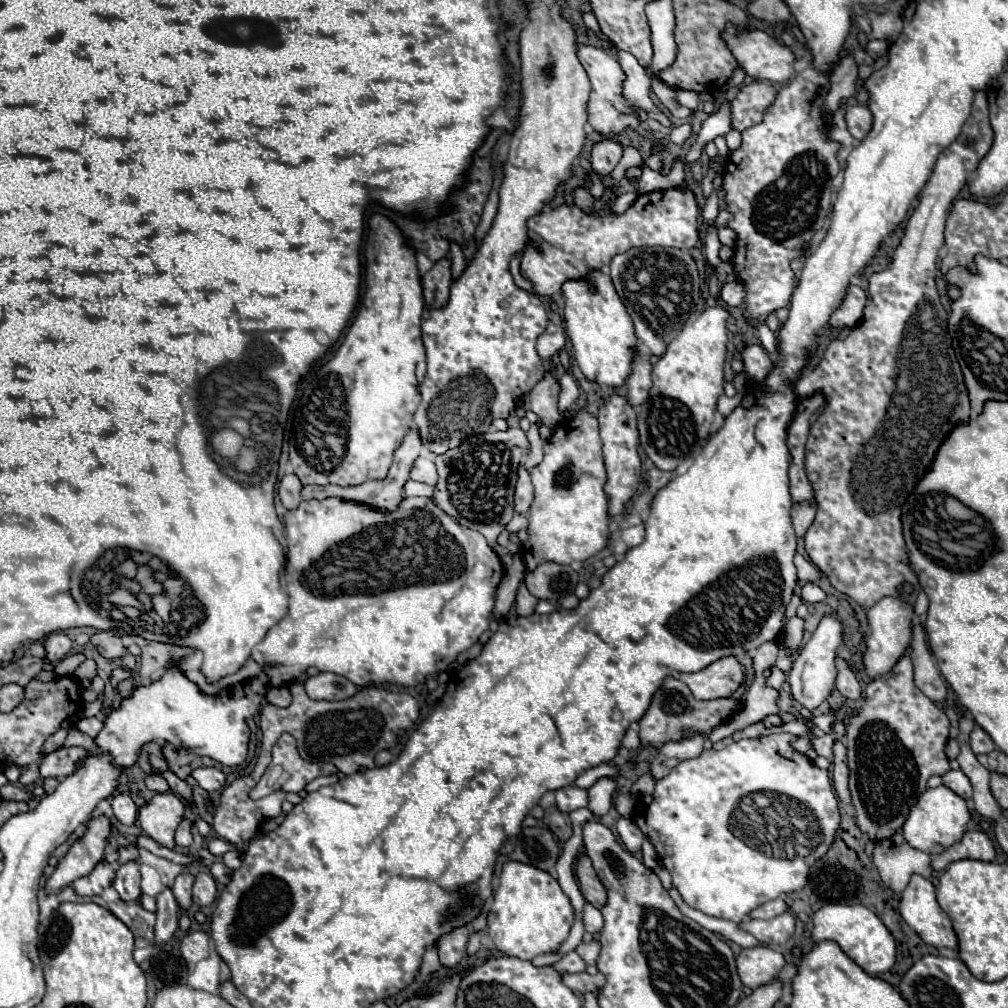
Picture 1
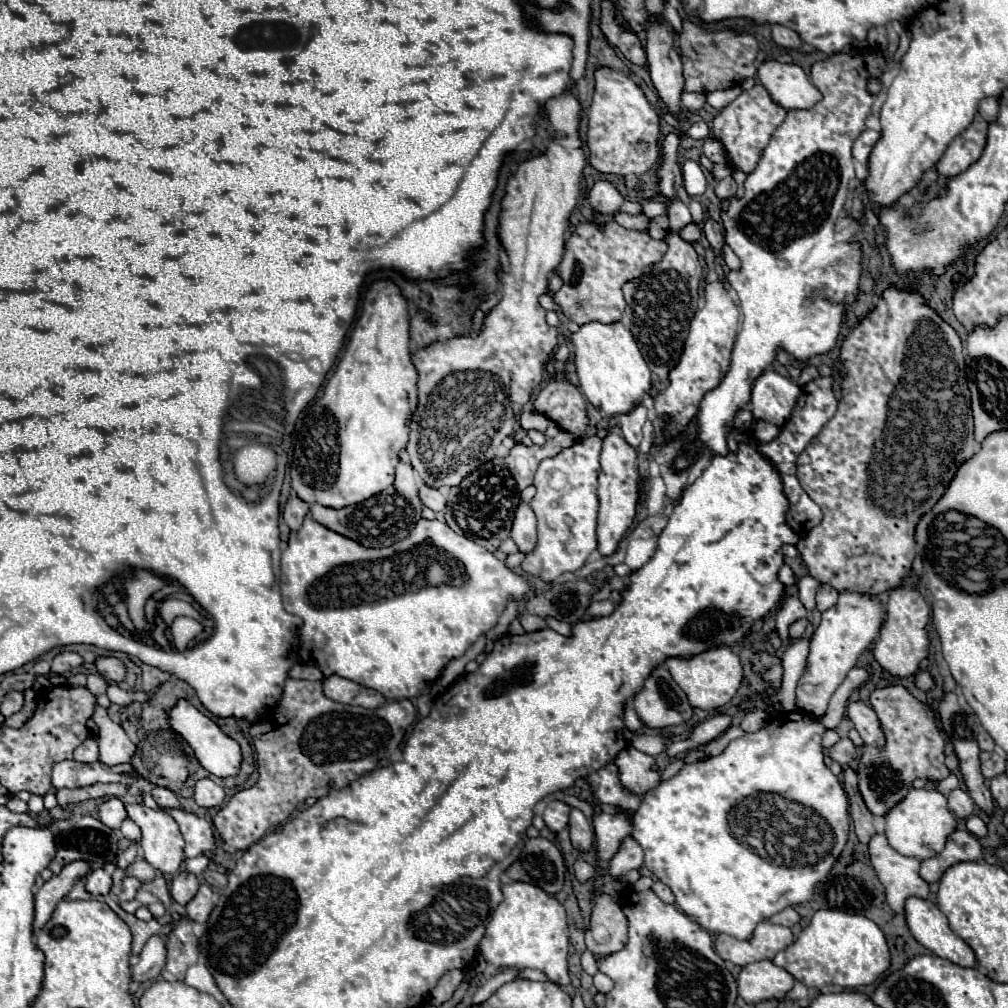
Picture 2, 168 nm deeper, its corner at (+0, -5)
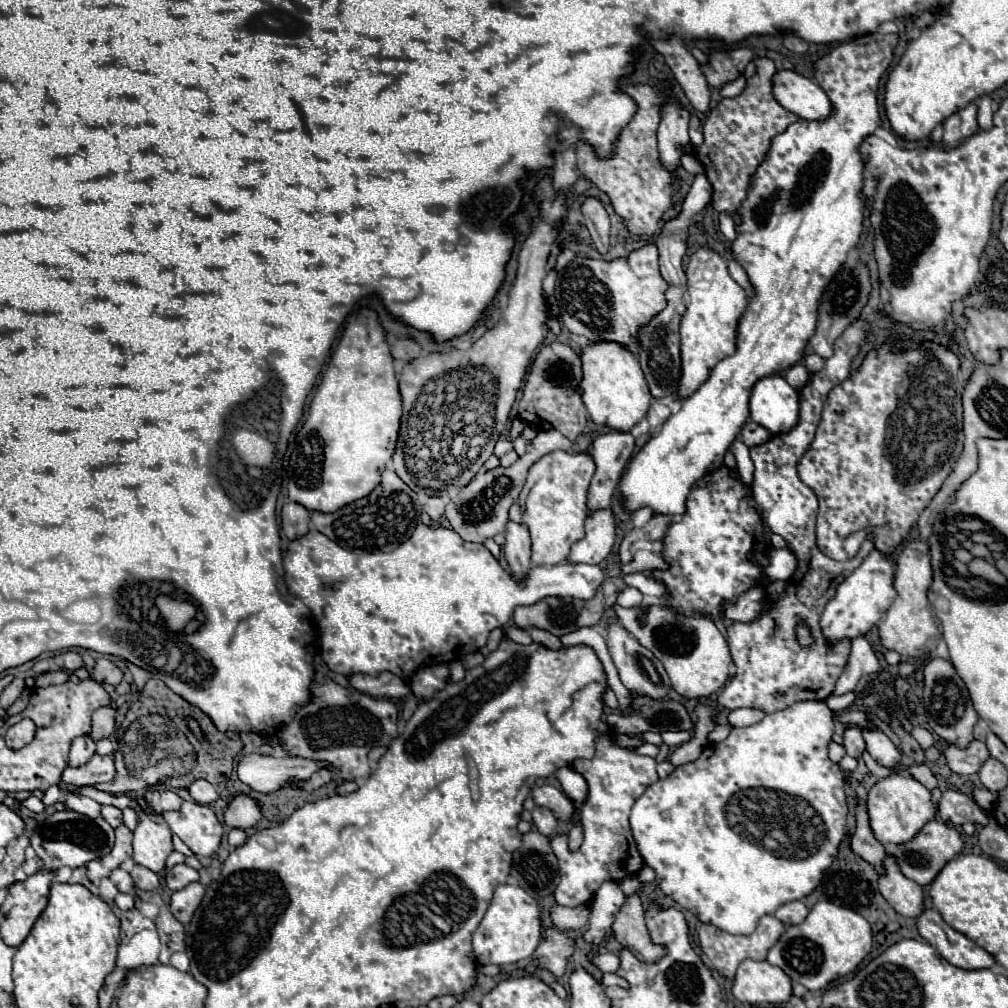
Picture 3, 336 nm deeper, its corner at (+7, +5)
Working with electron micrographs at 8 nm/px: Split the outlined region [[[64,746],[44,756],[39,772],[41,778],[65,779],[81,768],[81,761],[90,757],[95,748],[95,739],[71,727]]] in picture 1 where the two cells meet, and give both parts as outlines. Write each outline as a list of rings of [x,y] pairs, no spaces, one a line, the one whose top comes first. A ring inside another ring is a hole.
[[[71,727],[63,742],[65,747],[82,747],[87,751],[96,751],[95,739]]]
[[[62,746],[44,756],[39,772],[41,778],[65,779],[81,768],[81,761],[90,757],[94,751],[82,747]]]

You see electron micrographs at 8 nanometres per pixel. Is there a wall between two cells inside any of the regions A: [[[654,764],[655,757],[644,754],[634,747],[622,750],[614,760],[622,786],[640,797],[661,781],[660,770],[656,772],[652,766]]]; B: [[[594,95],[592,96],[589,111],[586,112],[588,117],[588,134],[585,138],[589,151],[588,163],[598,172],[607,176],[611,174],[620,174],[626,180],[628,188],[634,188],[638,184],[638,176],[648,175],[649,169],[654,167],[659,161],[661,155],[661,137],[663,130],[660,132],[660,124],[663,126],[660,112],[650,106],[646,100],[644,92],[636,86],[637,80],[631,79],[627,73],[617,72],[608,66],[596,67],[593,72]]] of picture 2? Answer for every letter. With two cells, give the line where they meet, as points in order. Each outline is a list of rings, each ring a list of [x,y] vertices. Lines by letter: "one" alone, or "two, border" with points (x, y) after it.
A: one
B: one

